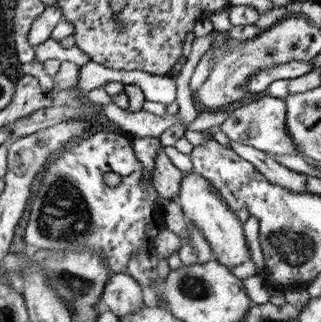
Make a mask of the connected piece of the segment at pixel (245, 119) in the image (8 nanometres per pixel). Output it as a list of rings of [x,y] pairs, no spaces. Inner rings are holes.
[[[261,96],[253,102],[249,102],[242,108],[237,108],[221,125],[209,127],[209,134],[213,134],[217,128],[226,134],[230,141],[238,142],[271,154],[295,154],[303,158],[302,154],[296,152],[296,146],[292,144],[290,136],[285,128],[285,103],[283,100],[271,101],[271,96]]]

